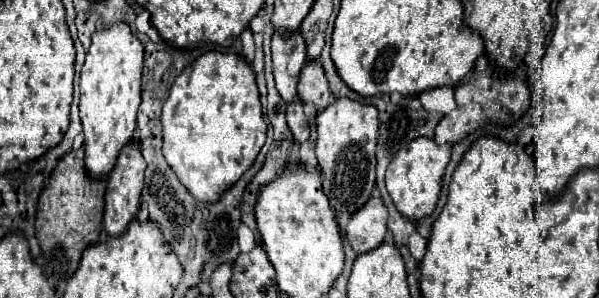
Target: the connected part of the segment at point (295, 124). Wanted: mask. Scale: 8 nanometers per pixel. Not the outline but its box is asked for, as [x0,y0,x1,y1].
[287,98,309,144]

